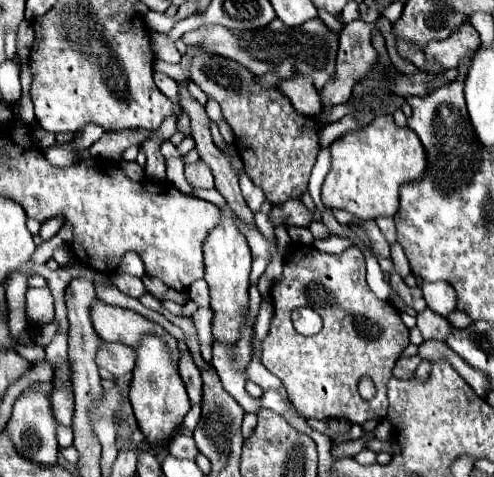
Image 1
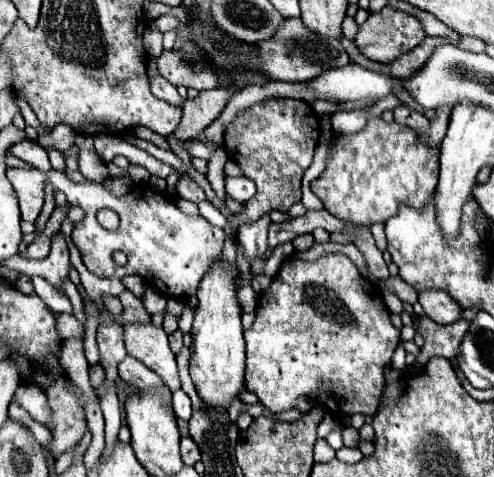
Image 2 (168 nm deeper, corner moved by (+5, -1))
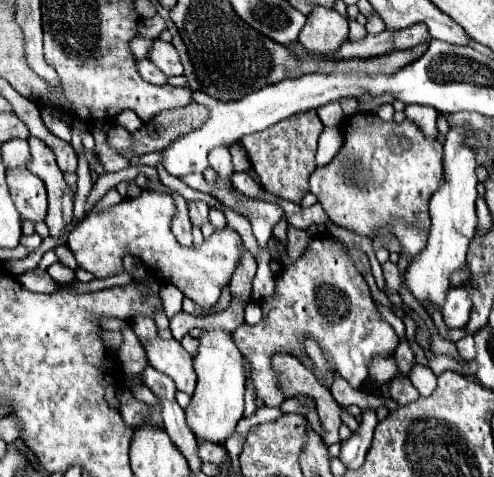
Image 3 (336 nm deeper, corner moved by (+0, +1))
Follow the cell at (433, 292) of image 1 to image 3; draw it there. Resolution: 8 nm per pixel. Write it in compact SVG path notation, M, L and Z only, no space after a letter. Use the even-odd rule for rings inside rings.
M467 285L449 289L447 299L445 299L443 307L441 307L445 325L447 327L459 327L459 329L465 327L467 321L469 321L471 307L473 307L473 301L471 301L471 295L467 291Z

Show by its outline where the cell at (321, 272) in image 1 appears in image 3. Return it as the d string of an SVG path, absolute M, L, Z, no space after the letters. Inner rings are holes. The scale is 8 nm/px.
M315 237L307 251L295 263L287 265L275 279L273 297L263 299L259 305L263 309L263 321L257 325L243 323L233 337L251 365L257 397L267 407L279 407L285 401L285 393L271 363L273 355L307 357L303 345L307 337L333 359L337 375L349 381L353 389L363 387L375 357L391 355L399 345L393 327L381 317L365 279L333 237Z

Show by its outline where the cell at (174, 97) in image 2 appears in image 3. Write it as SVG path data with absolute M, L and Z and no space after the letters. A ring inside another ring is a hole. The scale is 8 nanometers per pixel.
M149 59L139 61L137 69L139 69L139 73L141 73L141 77L143 77L145 81L149 81L149 83L153 83L153 85L167 85L165 73L163 73L155 63L151 63Z

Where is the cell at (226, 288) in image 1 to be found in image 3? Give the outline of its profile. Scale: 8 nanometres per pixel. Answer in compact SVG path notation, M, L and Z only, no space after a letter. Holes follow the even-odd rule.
M203 329L193 367L197 373L197 387L189 407L185 409L187 425L191 427L197 439L221 443L235 431L237 421L243 417L243 395L247 381L243 355L239 353L233 341L233 333L225 329Z

